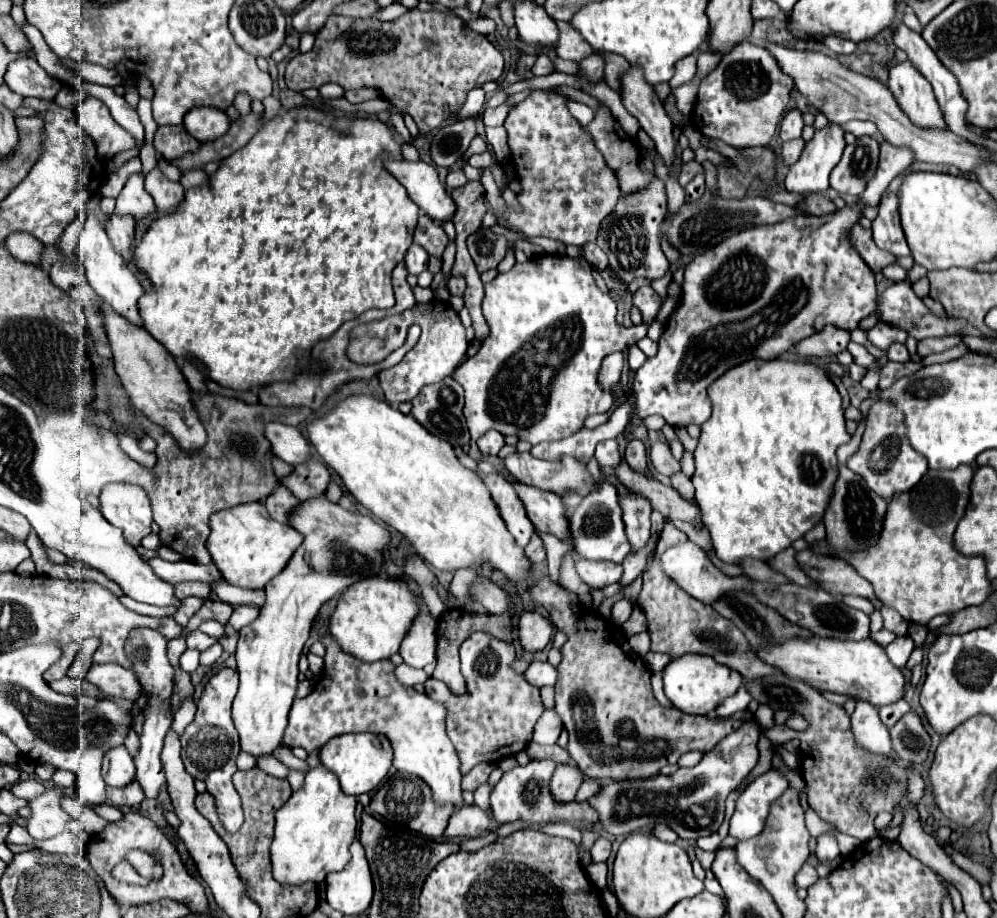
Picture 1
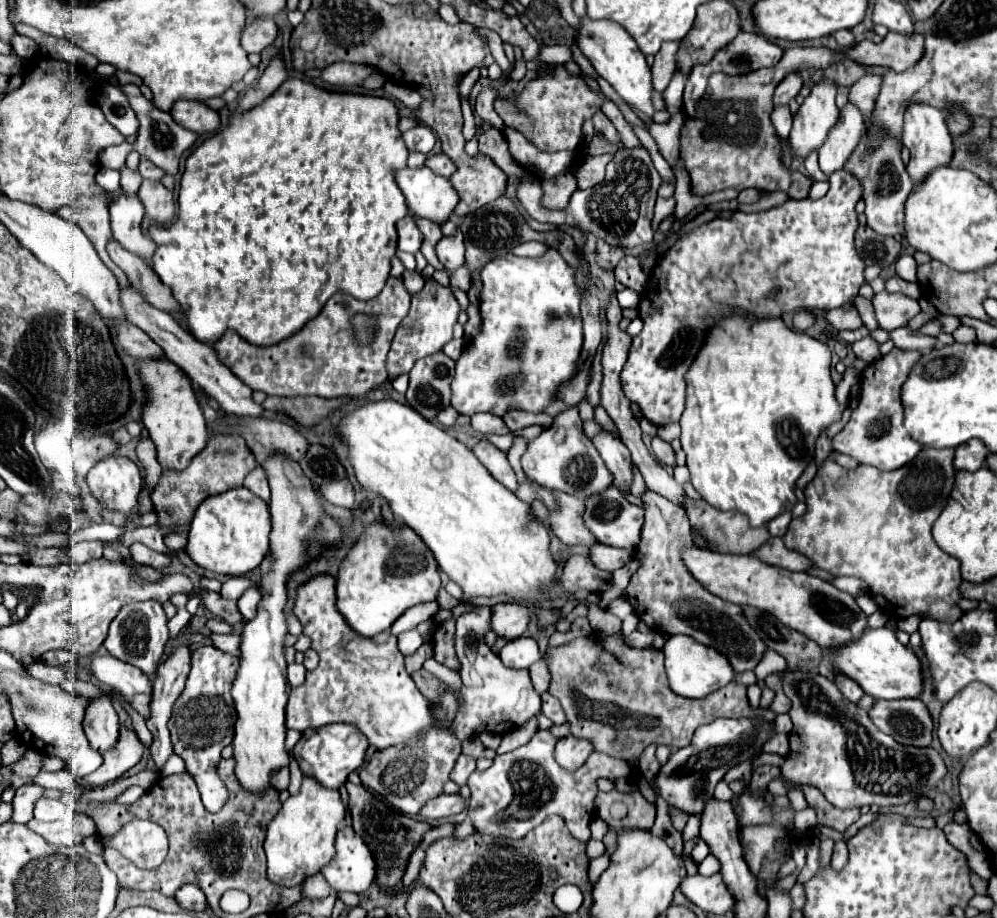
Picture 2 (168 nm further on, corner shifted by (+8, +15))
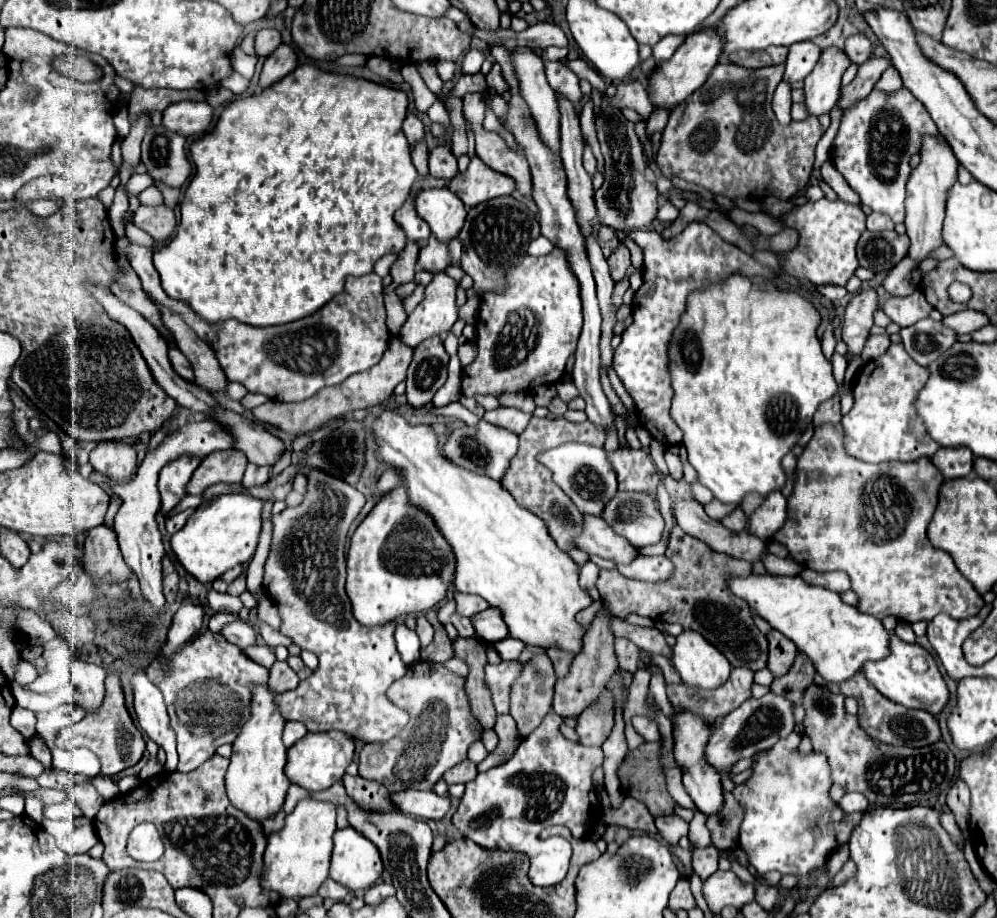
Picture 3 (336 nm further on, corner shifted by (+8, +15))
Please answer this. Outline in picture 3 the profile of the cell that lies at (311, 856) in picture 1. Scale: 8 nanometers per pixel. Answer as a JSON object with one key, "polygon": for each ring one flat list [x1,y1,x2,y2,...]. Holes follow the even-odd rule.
{"polygon":[[317,799,299,801,293,813,285,817,285,827,269,837,265,849,265,871,261,877,261,887,279,893,281,899,301,899,315,895,319,885,329,875,333,833,335,805]]}

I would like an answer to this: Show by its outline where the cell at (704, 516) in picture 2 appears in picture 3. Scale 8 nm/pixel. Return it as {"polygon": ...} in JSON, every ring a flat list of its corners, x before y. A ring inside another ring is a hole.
{"polygon":[[737,509,737,511,729,513,727,517,723,517,721,523,731,531,743,531,747,527,747,519,745,519,745,513,741,509]]}

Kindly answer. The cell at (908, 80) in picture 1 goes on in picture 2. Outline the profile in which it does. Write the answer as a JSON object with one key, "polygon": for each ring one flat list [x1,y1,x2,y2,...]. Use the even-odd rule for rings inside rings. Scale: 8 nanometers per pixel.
{"polygon":[[911,103,903,115,903,145,911,151,911,161,907,165,907,171,913,179,913,183,919,183,931,169,937,169,939,165,949,165,953,155,953,143,951,133,947,129,947,117,943,111,925,105,925,103]]}

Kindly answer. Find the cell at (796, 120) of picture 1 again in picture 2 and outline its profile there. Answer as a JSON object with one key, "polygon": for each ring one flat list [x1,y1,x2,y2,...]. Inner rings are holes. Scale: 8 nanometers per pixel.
{"polygon":[[791,73,787,75,775,89,775,95,773,95,773,105,775,107,781,107,781,105,789,105,791,99,795,99,799,95,803,87,803,79,797,75,797,73]]}

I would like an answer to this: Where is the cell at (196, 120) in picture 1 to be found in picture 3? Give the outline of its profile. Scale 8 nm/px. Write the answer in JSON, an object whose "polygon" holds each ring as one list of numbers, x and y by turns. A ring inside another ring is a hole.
{"polygon":[[179,101,163,111,163,127,185,137,205,133,211,125,211,119,213,109,205,101]]}

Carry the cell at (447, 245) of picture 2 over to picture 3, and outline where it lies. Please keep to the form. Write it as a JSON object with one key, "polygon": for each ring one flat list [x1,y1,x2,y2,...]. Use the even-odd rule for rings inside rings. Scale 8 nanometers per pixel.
{"polygon":[[429,237,429,241,421,247,419,257,417,257,417,265,429,273,445,271,447,261,449,261,447,245,443,245,441,241,435,241,435,237]]}

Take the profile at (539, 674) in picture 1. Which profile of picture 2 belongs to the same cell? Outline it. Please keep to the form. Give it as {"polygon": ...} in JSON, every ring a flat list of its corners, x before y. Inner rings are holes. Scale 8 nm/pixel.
{"polygon":[[519,637,519,639,509,641,499,651,499,659,503,661,503,665,513,667,513,669,529,669,533,663,541,659,541,653,535,639]]}

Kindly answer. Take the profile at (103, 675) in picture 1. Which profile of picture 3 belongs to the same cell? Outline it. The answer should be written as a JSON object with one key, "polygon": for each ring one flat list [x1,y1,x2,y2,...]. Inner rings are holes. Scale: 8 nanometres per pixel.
{"polygon":[[137,671,133,677,135,687,135,713,141,729,167,753,167,771,177,769,177,749,175,749,175,731,169,725,169,715,163,703,159,689,147,679,143,671]]}

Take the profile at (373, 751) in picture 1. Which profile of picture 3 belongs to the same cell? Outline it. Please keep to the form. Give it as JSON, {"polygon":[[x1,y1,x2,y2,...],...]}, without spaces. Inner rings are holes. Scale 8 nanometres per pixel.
{"polygon":[[327,731,327,733,307,733,301,741,297,741,293,747,287,749,287,763,285,763,285,775,291,783,307,789,307,791,323,791,331,787,333,783,341,781,345,775,347,765,351,763,355,753,353,739,339,731]]}

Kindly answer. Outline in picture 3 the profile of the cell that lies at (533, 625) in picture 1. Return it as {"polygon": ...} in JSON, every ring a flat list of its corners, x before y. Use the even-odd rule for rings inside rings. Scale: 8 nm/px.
{"polygon":[[489,607,481,613,475,613,471,617,471,623,473,623,473,629,479,635,479,639,483,639,487,643,497,643,509,635,501,613,493,607]]}

